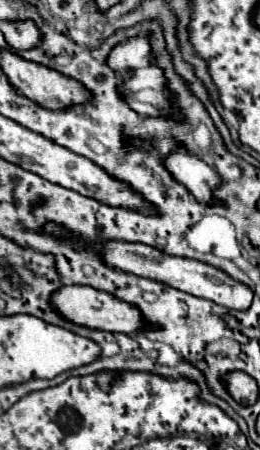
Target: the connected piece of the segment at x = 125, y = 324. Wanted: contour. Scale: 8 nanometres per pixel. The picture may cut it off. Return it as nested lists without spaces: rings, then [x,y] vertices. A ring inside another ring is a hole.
[[[63,285],[61,289],[57,289],[57,293],[53,293],[53,297],[49,301],[53,301],[53,309],[57,309],[57,313],[61,313],[61,317],[65,317],[67,321],[73,321],[75,325],[81,325],[81,327],[89,327],[89,329],[97,329],[97,331],[111,331],[111,333],[125,333],[125,335],[133,335],[133,333],[145,329],[137,307],[133,307],[125,301],[119,301],[119,299],[111,297],[109,293],[97,291],[93,287]]]

